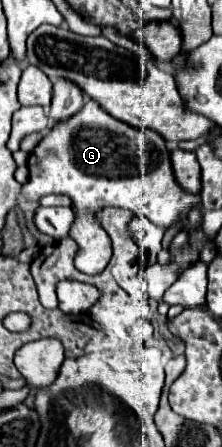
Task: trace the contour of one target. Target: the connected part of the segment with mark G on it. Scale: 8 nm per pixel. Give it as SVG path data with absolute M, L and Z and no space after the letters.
M90 99L82 107L80 115L56 123L54 129L38 143L30 153L28 169L30 179L22 185L17 206L24 213L29 230L41 246L53 244L54 239L42 235L34 225L38 201L42 195L50 193L70 197L74 211L70 237L80 247L76 267L88 275L101 273L112 256L111 241L100 225L98 211L106 207L124 207L132 209L136 215L146 215L154 225L170 227L178 219L180 209L200 205L198 195L182 191L182 187L174 183L170 151L158 133L130 127L128 123L110 117L96 101Z

